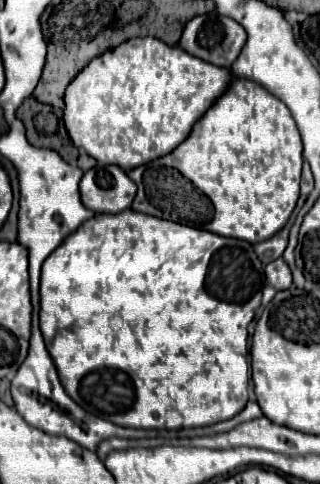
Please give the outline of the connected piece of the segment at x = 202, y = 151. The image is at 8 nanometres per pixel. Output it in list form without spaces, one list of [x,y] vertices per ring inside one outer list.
[[[232,75],[226,93],[212,103],[202,115],[202,121],[196,121],[190,137],[186,137],[182,145],[160,159],[128,171],[138,187],[132,209],[158,219],[212,231],[216,235],[244,239],[248,243],[270,239],[286,225],[298,201],[304,162],[302,152],[300,133],[290,109],[270,91],[264,91],[262,85]]]

